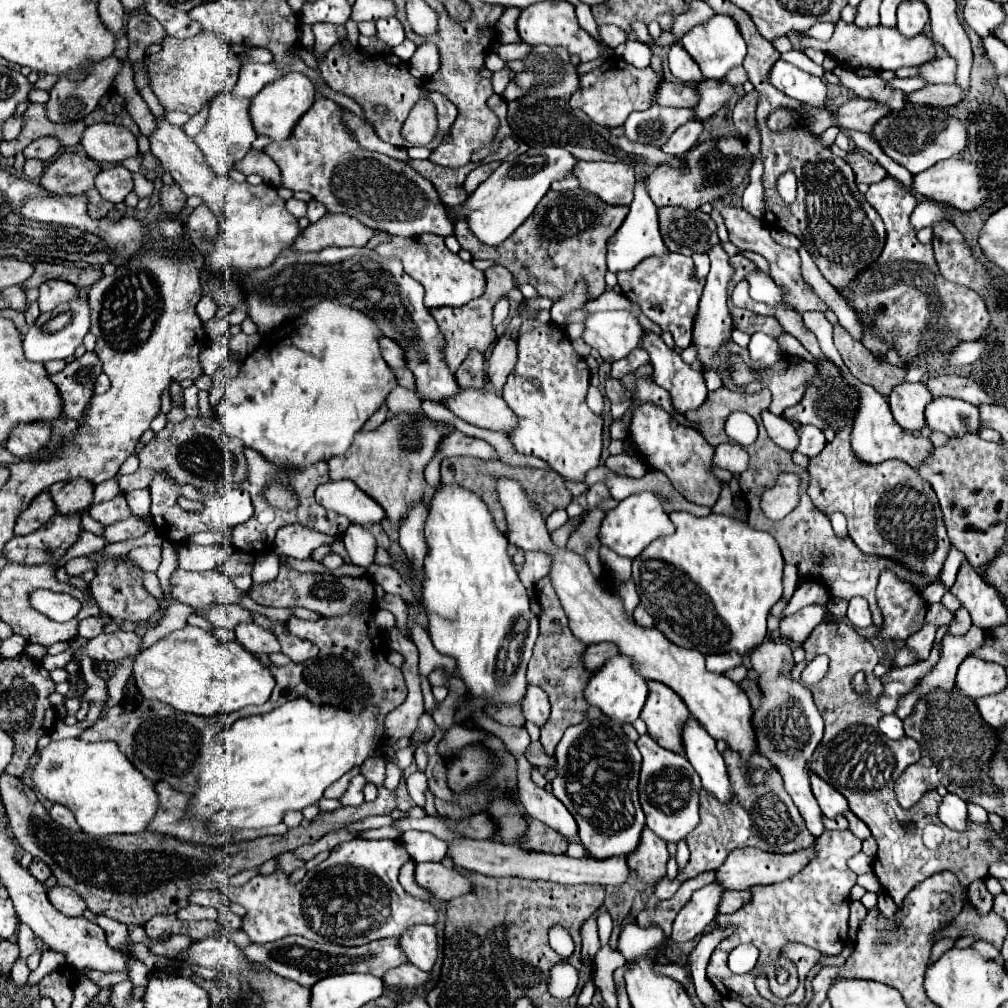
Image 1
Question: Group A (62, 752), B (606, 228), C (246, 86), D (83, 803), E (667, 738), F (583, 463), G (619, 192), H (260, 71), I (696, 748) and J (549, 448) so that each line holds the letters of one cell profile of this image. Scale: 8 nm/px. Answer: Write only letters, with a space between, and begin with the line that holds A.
A D
B
C H
E
F J
G
I

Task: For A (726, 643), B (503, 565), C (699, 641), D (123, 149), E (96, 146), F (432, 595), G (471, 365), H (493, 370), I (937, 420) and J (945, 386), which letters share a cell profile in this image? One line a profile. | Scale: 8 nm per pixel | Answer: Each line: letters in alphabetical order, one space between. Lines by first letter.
A C
B F
D E
G
H
I
J

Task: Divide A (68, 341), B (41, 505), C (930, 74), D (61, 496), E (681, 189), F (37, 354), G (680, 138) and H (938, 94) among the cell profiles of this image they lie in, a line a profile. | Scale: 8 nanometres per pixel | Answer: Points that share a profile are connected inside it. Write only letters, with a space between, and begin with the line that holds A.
A F
B
C
D
E
G
H

